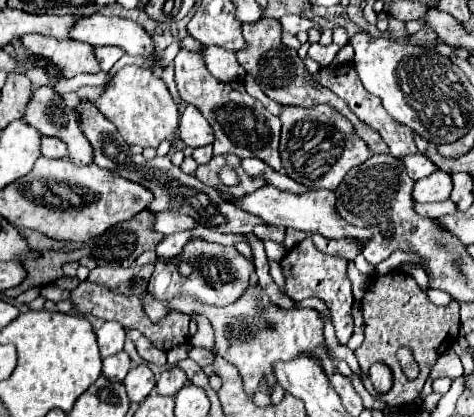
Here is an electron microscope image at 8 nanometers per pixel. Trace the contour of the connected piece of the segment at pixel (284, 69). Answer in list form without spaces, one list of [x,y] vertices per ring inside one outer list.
[[[259,19],[255,23],[247,23],[243,25],[243,37],[249,43],[247,49],[237,53],[237,61],[241,63],[241,67],[255,77],[255,81],[261,85],[263,93],[267,97],[271,97],[277,103],[283,105],[313,105],[313,103],[329,103],[333,105],[343,117],[347,117],[353,125],[355,125],[355,133],[369,145],[369,149],[373,153],[389,153],[389,145],[379,137],[379,133],[375,133],[375,129],[367,129],[367,125],[359,123],[359,119],[355,119],[355,113],[351,113],[351,109],[347,109],[345,101],[335,97],[329,89],[323,89],[313,75],[305,69],[303,61],[299,59],[295,49],[289,49],[283,45],[281,41],[281,27],[279,21],[275,19]]]

